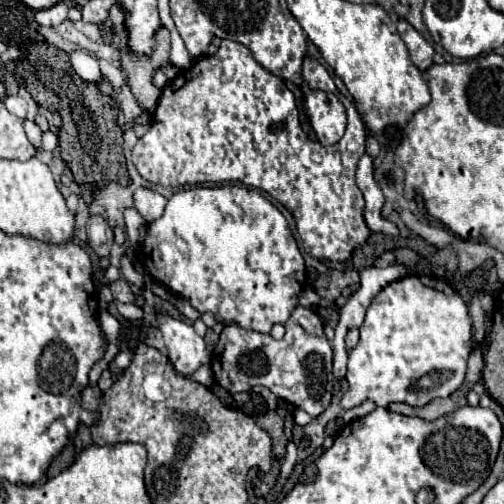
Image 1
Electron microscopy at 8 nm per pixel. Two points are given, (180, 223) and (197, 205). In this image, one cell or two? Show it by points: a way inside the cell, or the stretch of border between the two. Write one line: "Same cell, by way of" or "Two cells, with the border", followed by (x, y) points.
Same cell, by way of (190, 213)

